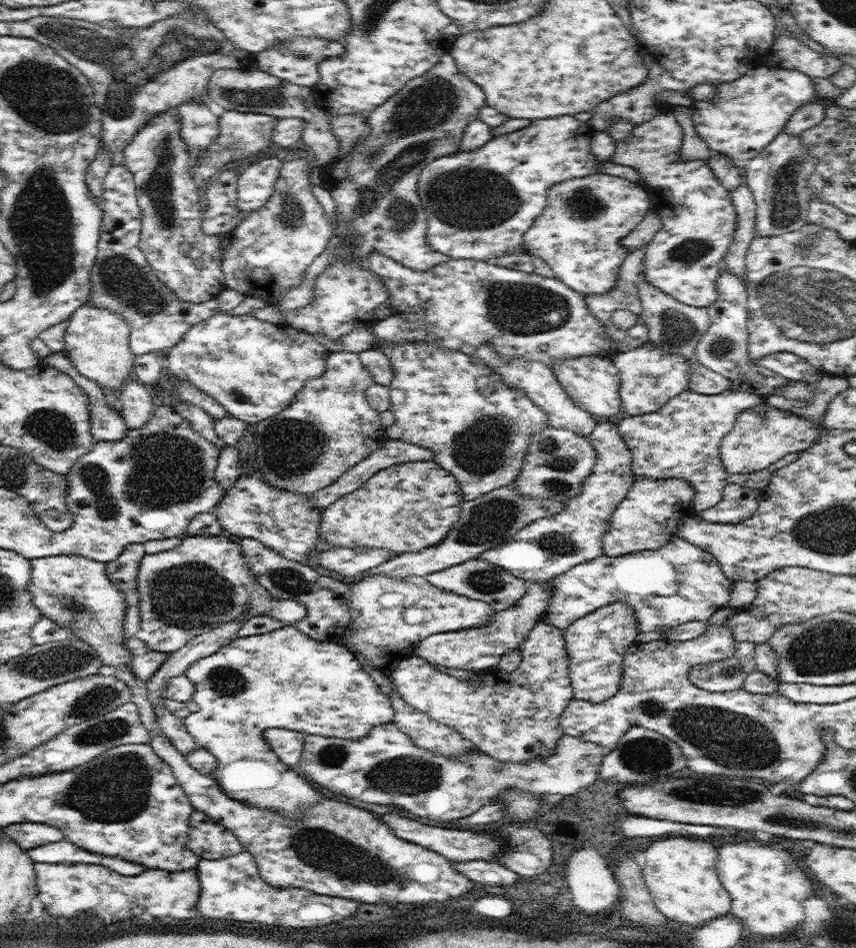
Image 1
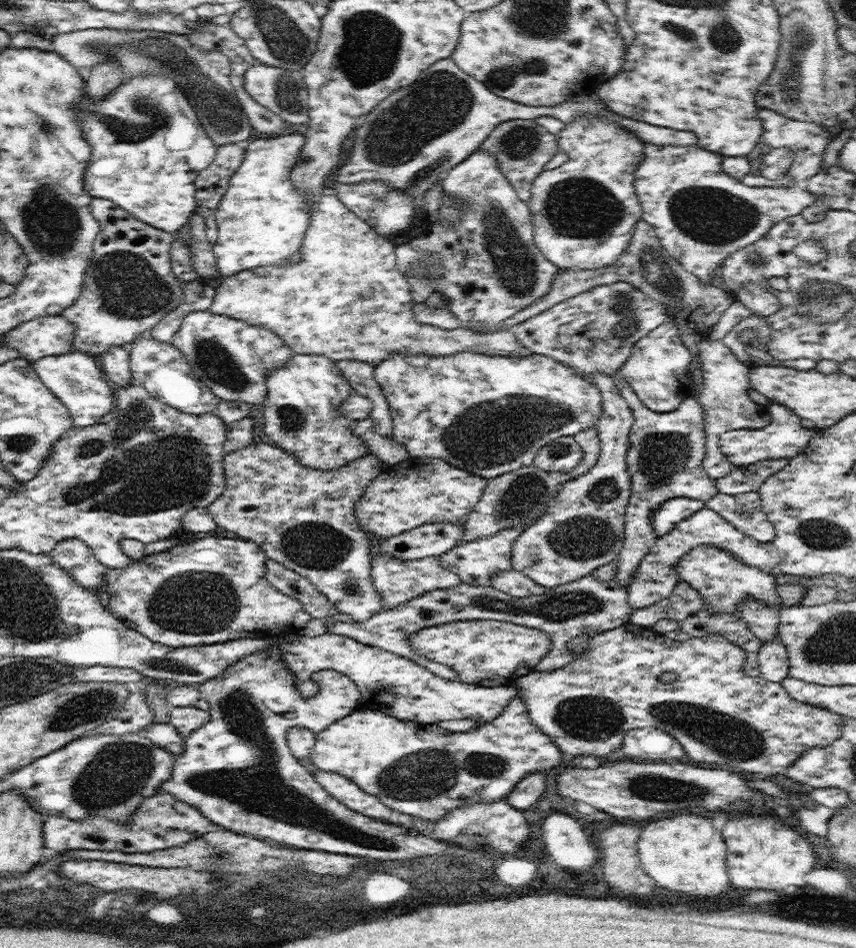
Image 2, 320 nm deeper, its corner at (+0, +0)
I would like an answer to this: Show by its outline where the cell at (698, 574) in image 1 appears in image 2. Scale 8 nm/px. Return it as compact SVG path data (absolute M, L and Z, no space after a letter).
M709 544L698 545L682 556L675 566L674 576L696 589L707 607L717 615L739 614L739 606L744 599L758 599L759 603L770 606L781 604L774 575L747 565L740 559L735 559L731 552Z

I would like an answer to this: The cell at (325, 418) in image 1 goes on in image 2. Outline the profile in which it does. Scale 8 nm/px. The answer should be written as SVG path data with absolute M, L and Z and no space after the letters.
M294 353L290 362L266 378L267 397L263 402L264 430L276 446L295 456L307 467L329 471L340 468L369 452L369 446L353 432L358 420L346 418L339 406L353 388L326 355Z

